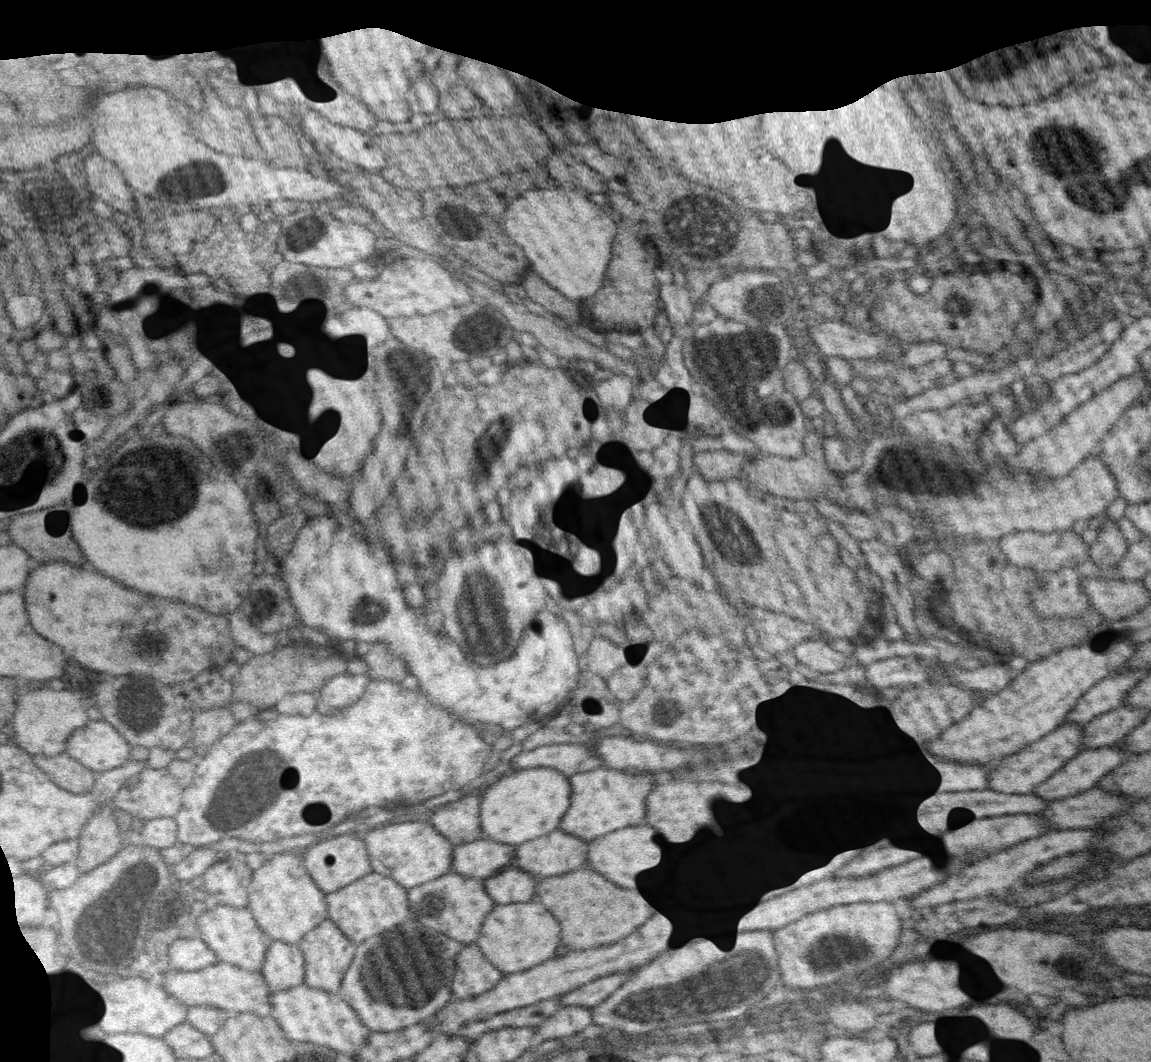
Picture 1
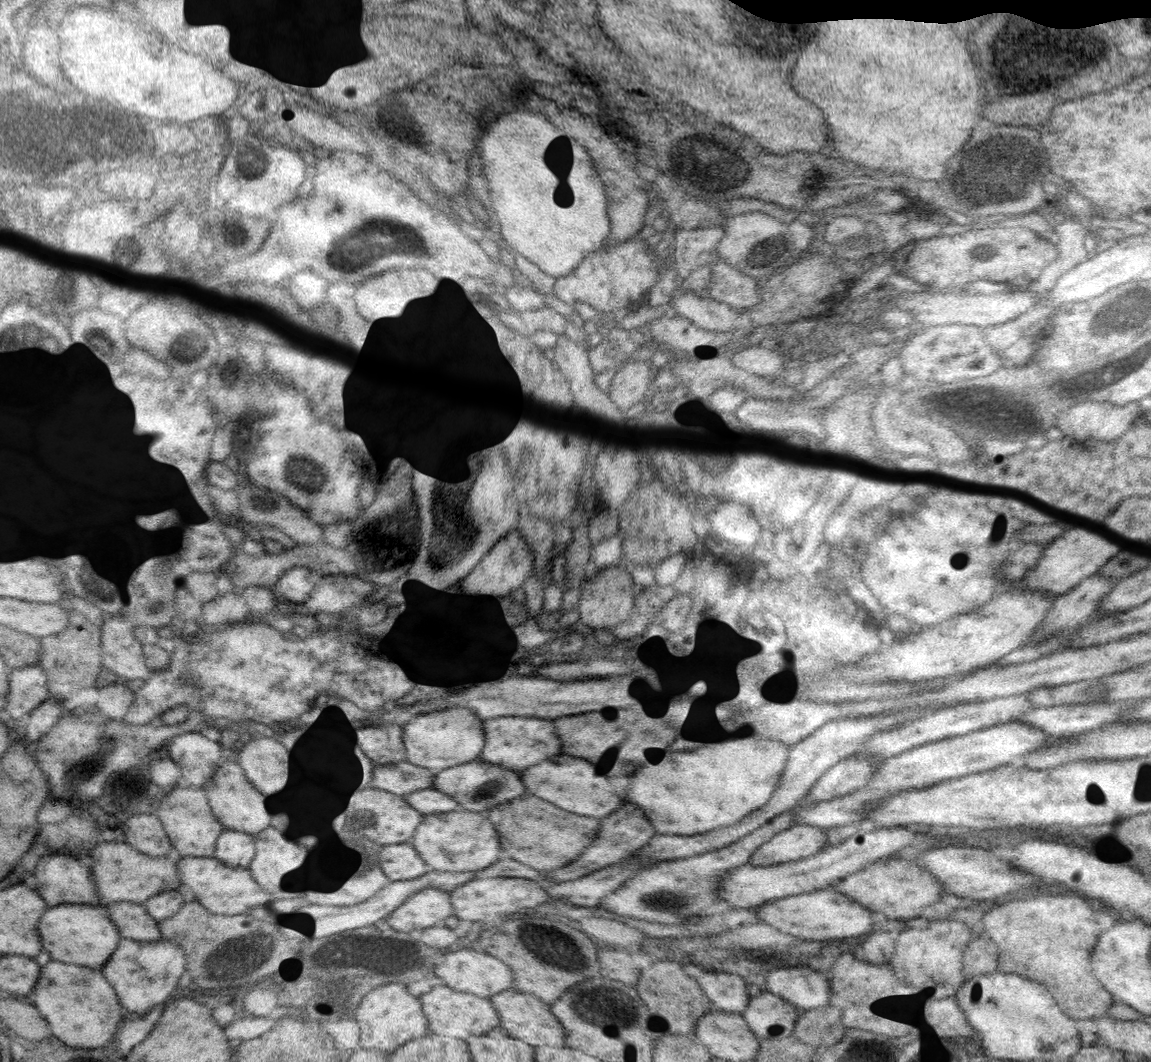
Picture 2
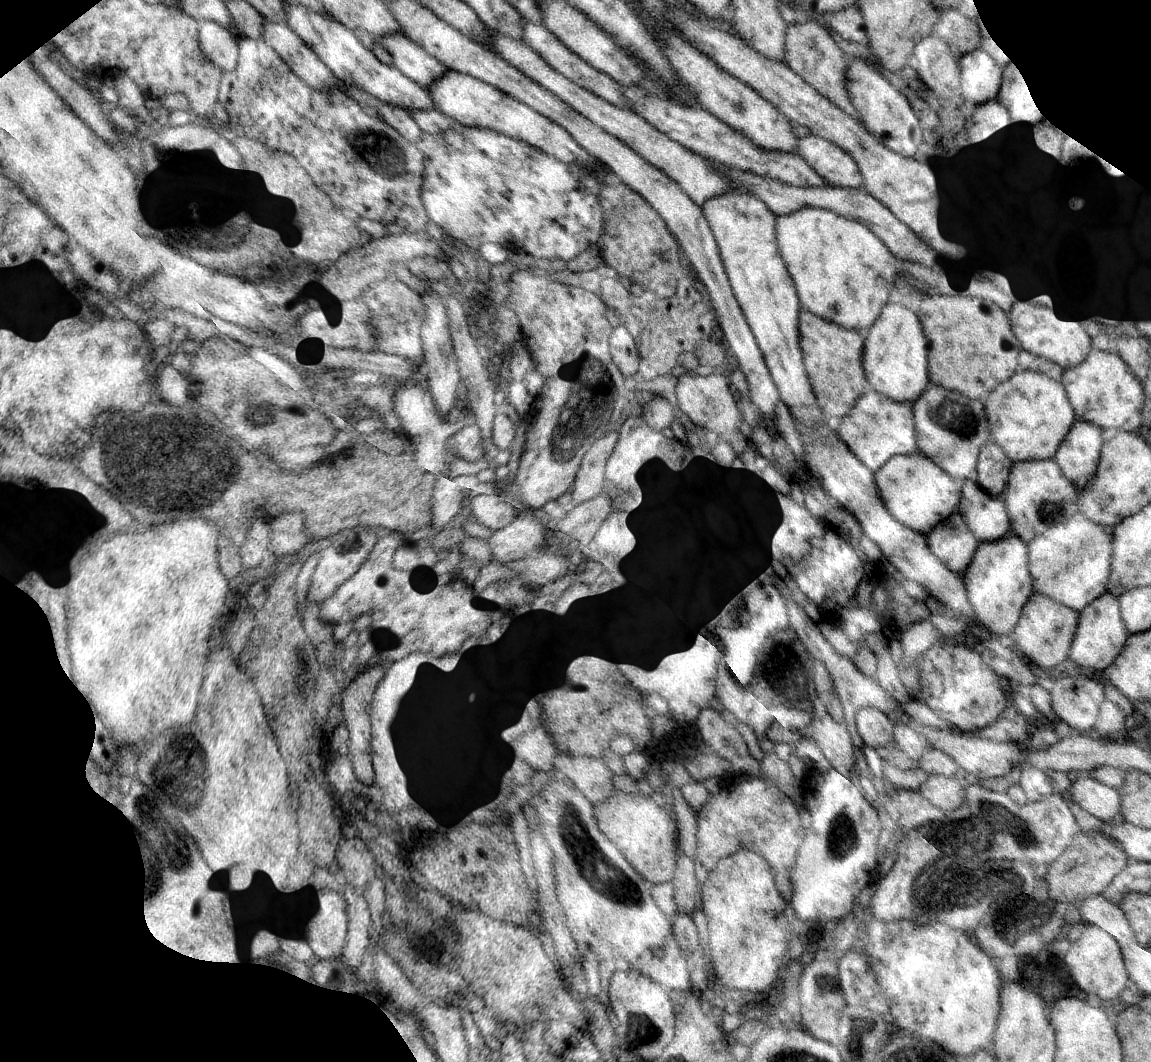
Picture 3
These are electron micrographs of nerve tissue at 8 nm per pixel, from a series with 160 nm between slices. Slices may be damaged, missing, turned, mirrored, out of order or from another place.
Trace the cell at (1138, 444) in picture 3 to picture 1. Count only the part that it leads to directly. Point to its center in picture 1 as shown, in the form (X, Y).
(399, 977)

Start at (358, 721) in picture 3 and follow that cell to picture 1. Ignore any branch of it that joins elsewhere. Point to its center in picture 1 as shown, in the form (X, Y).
(630, 301)

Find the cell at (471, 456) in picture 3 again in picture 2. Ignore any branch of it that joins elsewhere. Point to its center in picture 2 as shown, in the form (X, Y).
(758, 357)

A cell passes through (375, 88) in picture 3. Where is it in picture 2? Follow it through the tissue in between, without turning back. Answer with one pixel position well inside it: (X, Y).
(1081, 552)

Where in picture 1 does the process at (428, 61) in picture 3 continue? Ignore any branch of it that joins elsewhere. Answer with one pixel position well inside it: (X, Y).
(1018, 774)

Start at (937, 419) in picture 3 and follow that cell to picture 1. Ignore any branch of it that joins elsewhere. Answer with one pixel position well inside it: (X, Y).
(557, 853)

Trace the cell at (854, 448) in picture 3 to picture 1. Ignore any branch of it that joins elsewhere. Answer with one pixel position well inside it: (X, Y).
(608, 801)

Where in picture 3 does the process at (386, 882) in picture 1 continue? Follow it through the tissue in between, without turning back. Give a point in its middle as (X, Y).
(1069, 561)

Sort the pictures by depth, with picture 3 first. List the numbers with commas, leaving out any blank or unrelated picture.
3, 2, 1

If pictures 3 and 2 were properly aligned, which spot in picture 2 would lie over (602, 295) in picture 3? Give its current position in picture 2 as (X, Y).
(789, 548)

